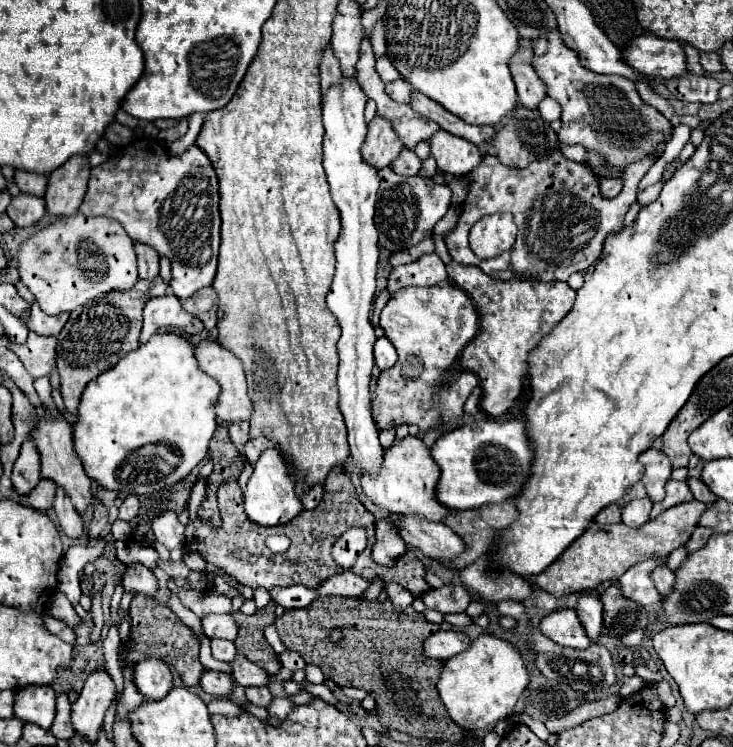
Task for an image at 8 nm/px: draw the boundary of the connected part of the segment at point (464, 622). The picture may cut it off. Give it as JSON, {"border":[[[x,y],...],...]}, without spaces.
{"border":[[[461,612],[461,614],[449,614],[449,616],[445,616],[445,622],[457,626],[459,630],[465,630],[469,624],[473,624],[473,618],[467,616],[465,612]]]}

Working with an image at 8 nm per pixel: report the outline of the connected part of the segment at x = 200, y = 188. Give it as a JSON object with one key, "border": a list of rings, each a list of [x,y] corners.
{"border":[[[145,140],[143,146],[129,144],[121,148],[115,156],[107,162],[95,166],[91,170],[87,194],[79,208],[85,216],[107,216],[117,220],[133,242],[147,244],[155,248],[161,256],[171,260],[171,290],[179,300],[187,300],[197,290],[211,286],[217,270],[217,256],[219,256],[219,178],[213,170],[213,162],[207,154],[191,144],[181,156],[173,156],[167,152],[163,142],[159,140]]]}

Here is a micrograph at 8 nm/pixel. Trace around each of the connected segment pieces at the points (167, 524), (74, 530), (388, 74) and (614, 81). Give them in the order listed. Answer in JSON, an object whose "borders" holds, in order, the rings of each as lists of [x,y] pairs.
{"borders":[[[[163,512],[159,518],[153,520],[153,532],[157,542],[161,542],[167,550],[183,548],[185,544],[185,534],[183,526],[177,520],[177,514],[173,512]]],[[[57,488],[57,496],[55,496],[55,504],[53,504],[55,512],[57,512],[57,520],[61,524],[61,530],[65,532],[65,536],[77,540],[83,536],[83,520],[77,514],[77,510],[73,508],[69,496],[63,492],[63,488]]],[[[383,56],[381,60],[377,60],[377,66],[375,68],[377,68],[377,72],[379,72],[379,76],[381,76],[383,82],[391,82],[391,80],[401,78],[399,70],[393,66],[393,62],[387,56]]],[[[551,32],[549,36],[533,40],[533,52],[535,52],[533,66],[537,74],[545,80],[547,94],[561,104],[561,130],[557,134],[561,144],[581,144],[587,150],[599,150],[599,154],[603,154],[603,160],[615,166],[615,164],[637,162],[637,158],[647,158],[647,154],[651,154],[651,148],[669,142],[673,138],[673,124],[659,110],[641,100],[631,80],[615,74],[603,76],[587,70],[579,62],[579,56],[565,46],[559,32]]]]}

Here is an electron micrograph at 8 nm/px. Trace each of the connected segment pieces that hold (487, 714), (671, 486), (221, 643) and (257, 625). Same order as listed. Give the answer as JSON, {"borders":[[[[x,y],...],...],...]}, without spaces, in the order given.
{"borders":[[[[481,634],[471,642],[467,652],[445,662],[437,690],[455,724],[465,730],[485,730],[513,714],[515,702],[527,684],[529,672],[519,648],[491,634]]],[[[669,480],[667,486],[665,486],[665,500],[661,504],[655,504],[653,506],[653,512],[651,512],[651,518],[657,518],[661,512],[665,512],[667,508],[671,506],[677,506],[681,502],[687,502],[687,500],[693,500],[693,494],[687,486],[687,482],[677,482],[677,480]]],[[[211,640],[211,650],[213,650],[213,658],[223,662],[231,662],[237,656],[235,644],[231,640]]],[[[271,600],[271,606],[257,610],[253,616],[233,612],[233,618],[239,624],[239,636],[235,640],[239,654],[243,654],[269,674],[277,674],[281,670],[279,656],[263,636],[265,626],[275,622],[275,602]]]]}

